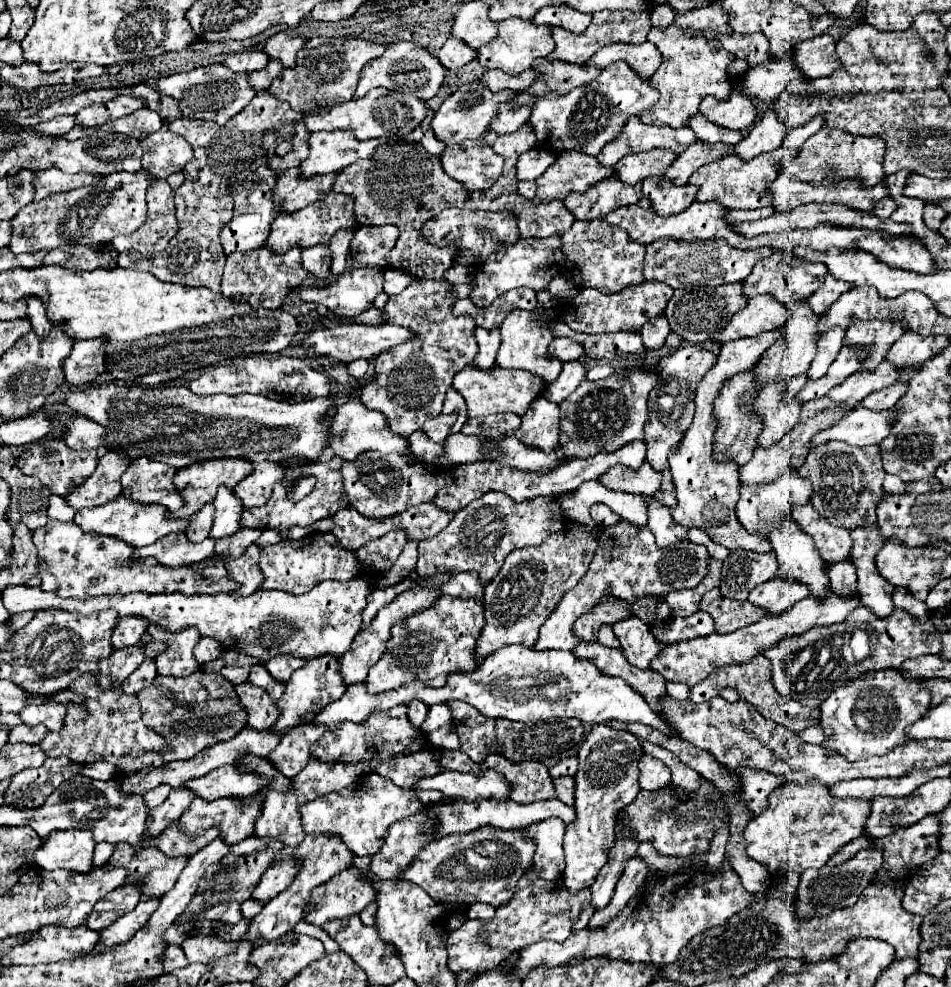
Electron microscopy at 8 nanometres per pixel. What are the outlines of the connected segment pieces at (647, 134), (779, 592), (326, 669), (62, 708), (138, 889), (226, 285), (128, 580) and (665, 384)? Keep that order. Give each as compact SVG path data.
M630 117L622 133L610 143L606 143L606 147L600 151L596 159L600 165L612 167L630 153L640 153L658 147L666 147L672 149L674 153L682 153L694 141L696 141L694 131L690 131L688 127L674 129L670 125L646 125L638 117Z
M774 577L752 589L750 603L764 607L772 615L778 615L782 611L788 611L796 601L808 595L810 595L808 585L798 581L788 581L784 577Z
M320 655L314 659L308 659L304 667L296 669L294 675L290 677L286 691L282 695L282 699L276 703L278 709L282 711L280 719L274 723L272 729L280 729L280 731L290 731L294 725L298 725L298 719L306 713L306 711L318 711L320 707L326 707L328 703L340 699L346 691L346 683L344 677L340 673L340 661L334 655Z
M28 693L26 695L26 705L18 715L28 725L42 723L50 731L58 731L58 727L62 727L62 719L66 715L66 705L54 701L52 695Z
M124 883L116 887L94 905L90 917L86 919L86 925L94 931L106 929L118 917L136 907L136 903L140 901L140 893L142 893L142 883Z
M266 243L252 251L230 253L224 267L222 293L228 299L248 303L250 307L270 307L270 309L280 307L286 301L288 293L308 277L308 271L300 263L300 253L302 253L300 247L292 247L286 253L274 253Z
M50 519L46 527L38 527L34 531L34 545L38 547L38 573L42 577L42 589L52 591L58 597L72 597L72 599L88 599L96 595L126 595L126 593L184 593L184 595L194 595L194 593L226 593L240 589L238 581L230 579L226 573L224 563L212 563L202 569L194 569L192 565L178 565L178 567L166 567L156 563L152 557L146 559L136 559L134 557L134 547L128 543L122 543L114 537L106 535L96 535L96 533L86 533L82 531L74 521L62 523Z
M682 345L676 351L672 351L670 355L662 357L662 361L660 361L662 369L658 375L658 383L648 395L648 423L644 427L644 433L646 433L644 439L648 445L646 461L656 471L662 473L662 487L660 487L658 495L654 495L654 497L668 507L676 505L676 493L674 493L672 475L670 475L670 467L668 467L668 453L670 453L670 447L678 445L678 439L682 439L682 431L686 431L686 427L692 423L696 387L714 363L716 363L716 355L712 351L702 349L698 345Z

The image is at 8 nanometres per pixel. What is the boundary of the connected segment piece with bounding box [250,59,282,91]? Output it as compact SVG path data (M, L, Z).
M270 59L264 69L250 73L250 83L254 83L252 87L256 87L256 91L268 89L270 83L272 83L272 79L274 79L280 71L282 71L282 63L278 63L276 59Z

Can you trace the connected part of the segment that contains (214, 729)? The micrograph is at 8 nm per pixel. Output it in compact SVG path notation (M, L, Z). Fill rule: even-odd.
M198 669L184 679L158 675L150 687L142 689L138 693L138 699L142 705L142 721L166 739L168 749L162 753L146 751L146 753L140 753L138 757L122 755L116 763L116 771L124 777L130 775L130 769L142 769L146 765L160 767L162 763L170 763L176 759L192 759L204 747L218 743L218 741L228 741L230 737L238 735L242 731L242 727L246 727L246 707L242 707L238 695L234 691L234 685L218 673L210 675L210 673L204 673L202 669ZM194 717L202 719L200 727L190 729L190 731L180 731L180 727L184 723L192 721Z

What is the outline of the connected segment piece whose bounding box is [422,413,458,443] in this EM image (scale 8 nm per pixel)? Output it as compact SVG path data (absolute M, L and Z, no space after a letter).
M440 413L440 415L432 417L432 419L428 419L428 421L422 425L422 429L426 431L426 435L428 435L432 441L440 443L440 441L450 433L450 427L456 423L456 417L458 417L458 413L450 413L450 415Z

